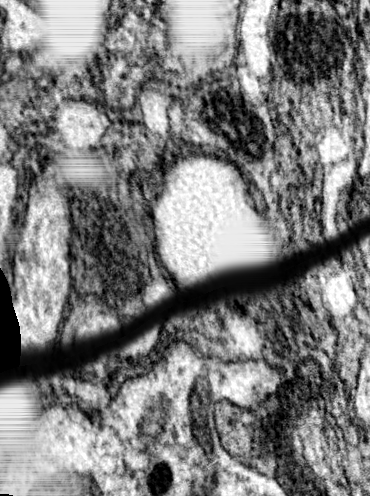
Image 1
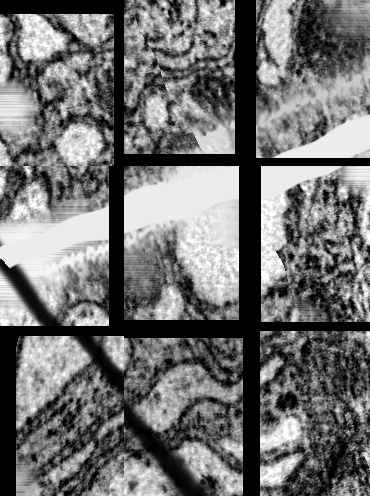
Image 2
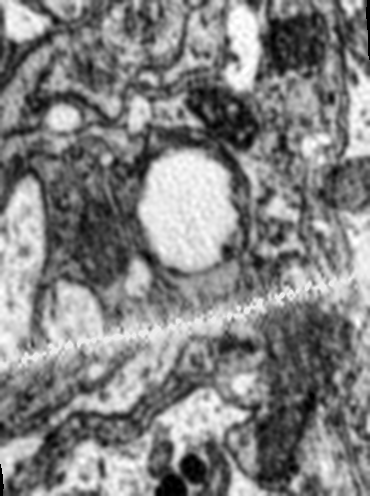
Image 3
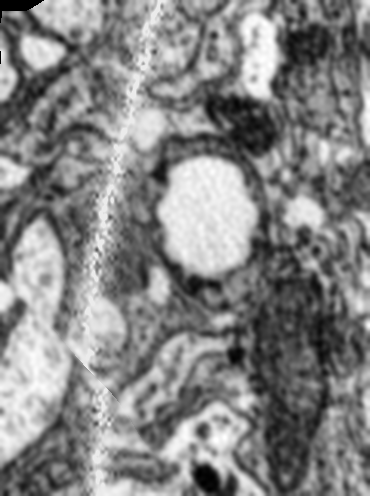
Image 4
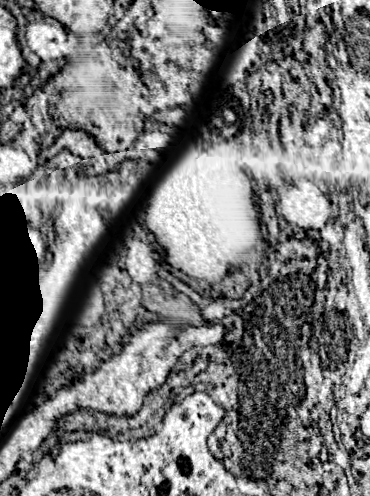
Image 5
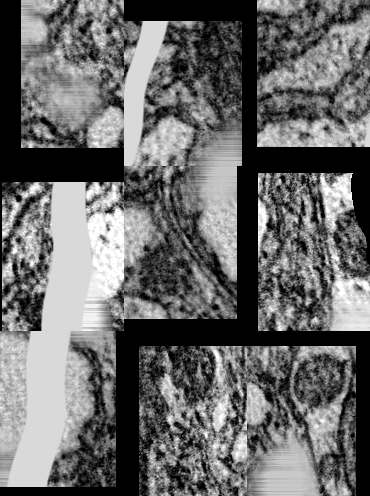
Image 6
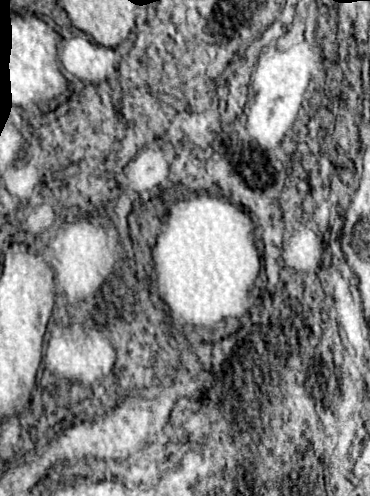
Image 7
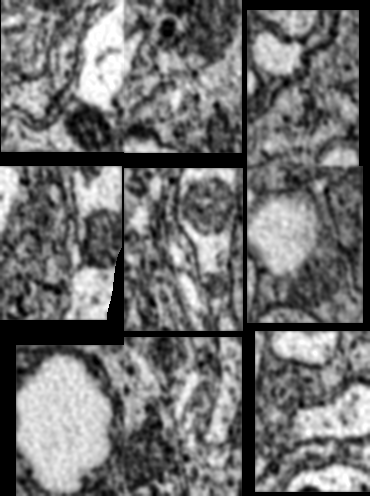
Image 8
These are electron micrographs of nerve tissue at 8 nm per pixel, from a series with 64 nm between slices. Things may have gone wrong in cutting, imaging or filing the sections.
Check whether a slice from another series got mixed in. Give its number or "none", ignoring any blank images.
none

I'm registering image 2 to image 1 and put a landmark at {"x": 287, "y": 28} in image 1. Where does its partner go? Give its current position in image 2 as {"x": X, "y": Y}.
{"x": 312, "y": 17}

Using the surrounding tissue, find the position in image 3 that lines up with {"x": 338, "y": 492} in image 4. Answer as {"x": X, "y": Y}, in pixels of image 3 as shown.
{"x": 323, "y": 489}

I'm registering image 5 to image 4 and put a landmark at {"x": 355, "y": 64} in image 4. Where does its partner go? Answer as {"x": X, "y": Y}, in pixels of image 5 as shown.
{"x": 333, "y": 53}

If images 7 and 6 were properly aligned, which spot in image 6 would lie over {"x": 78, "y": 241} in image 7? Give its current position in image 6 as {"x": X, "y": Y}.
{"x": 125, "y": 219}

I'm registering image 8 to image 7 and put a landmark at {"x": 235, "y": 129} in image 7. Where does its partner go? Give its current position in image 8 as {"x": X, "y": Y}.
{"x": 67, "y": 88}

